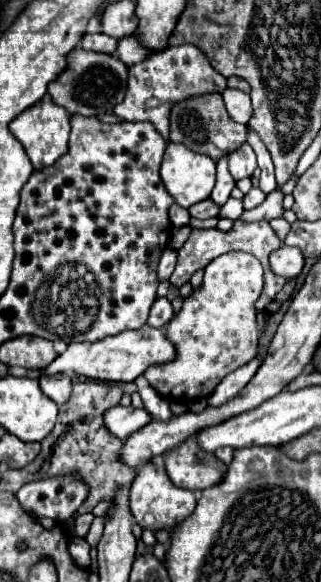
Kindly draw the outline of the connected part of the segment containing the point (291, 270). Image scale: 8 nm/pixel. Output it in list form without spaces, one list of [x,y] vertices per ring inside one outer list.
[[[281,246],[279,250],[271,252],[271,270],[277,276],[283,276],[287,280],[297,278],[303,270],[303,254],[299,248],[289,248],[289,246]]]

